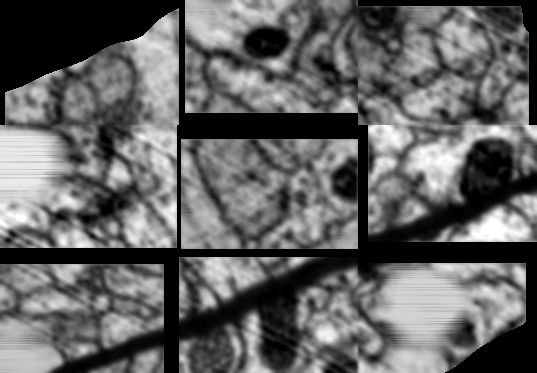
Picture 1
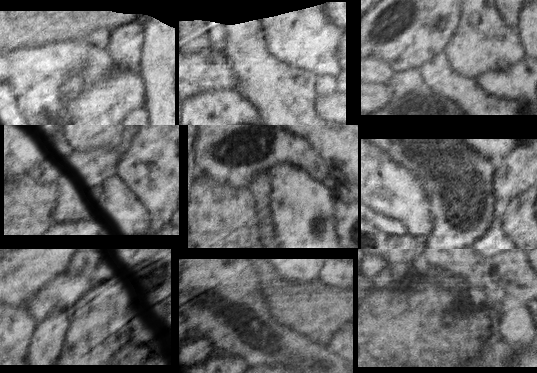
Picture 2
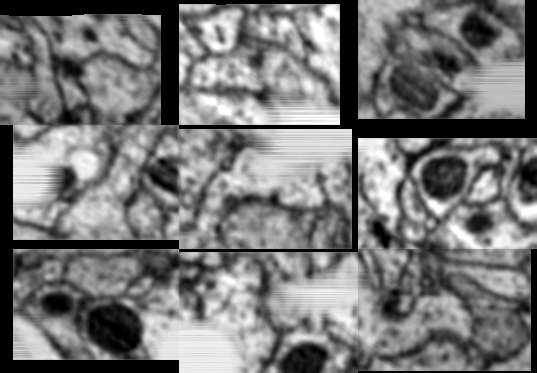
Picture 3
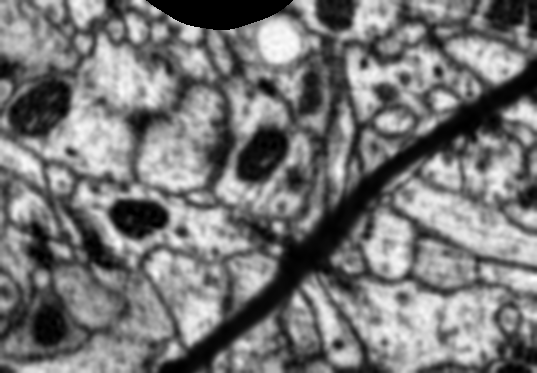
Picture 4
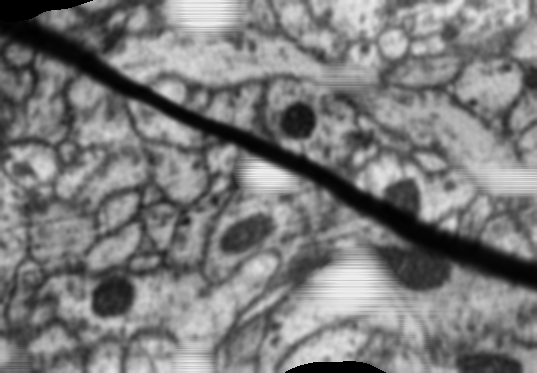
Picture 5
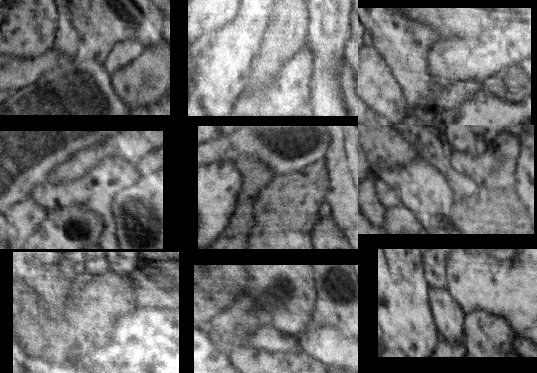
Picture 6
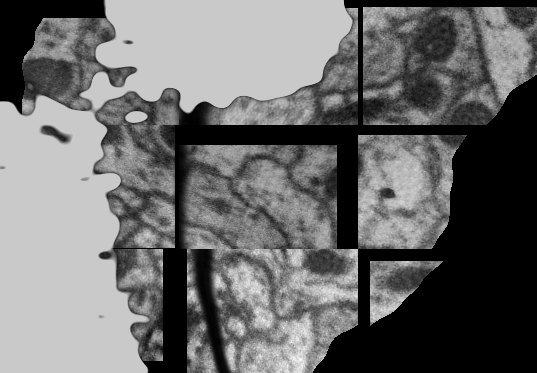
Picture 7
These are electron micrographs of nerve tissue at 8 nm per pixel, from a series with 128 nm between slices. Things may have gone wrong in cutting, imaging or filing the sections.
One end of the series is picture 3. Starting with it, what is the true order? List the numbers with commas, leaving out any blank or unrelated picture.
3, 7, 1, 4, 5, 2, 6

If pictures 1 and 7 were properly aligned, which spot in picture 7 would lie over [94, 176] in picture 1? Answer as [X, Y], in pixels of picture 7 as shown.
[253, 335]

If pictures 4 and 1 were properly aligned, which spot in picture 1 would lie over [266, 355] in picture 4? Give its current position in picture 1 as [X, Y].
[133, 100]

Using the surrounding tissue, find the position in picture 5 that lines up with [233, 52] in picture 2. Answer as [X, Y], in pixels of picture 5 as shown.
[273, 28]

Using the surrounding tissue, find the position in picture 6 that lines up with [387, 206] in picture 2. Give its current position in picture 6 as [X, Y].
[64, 184]

